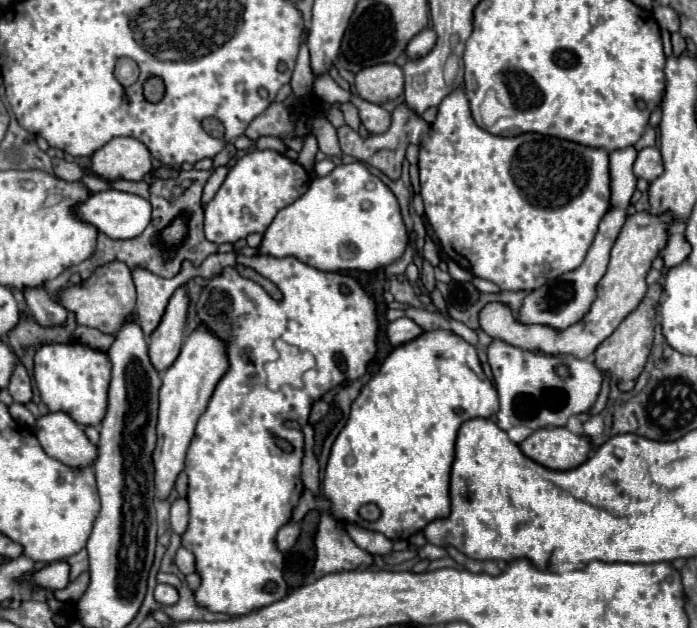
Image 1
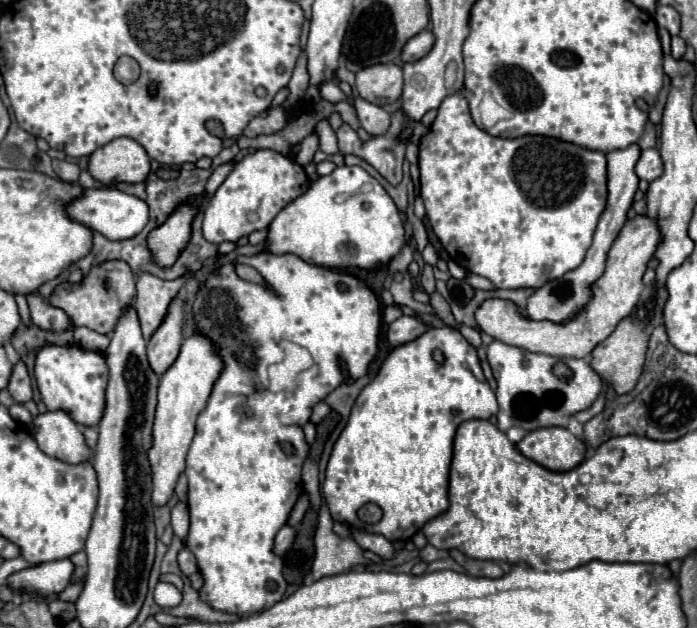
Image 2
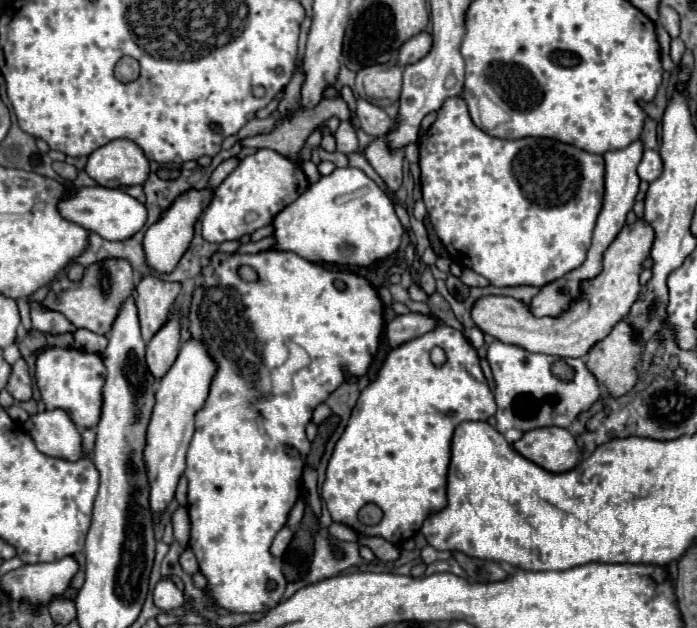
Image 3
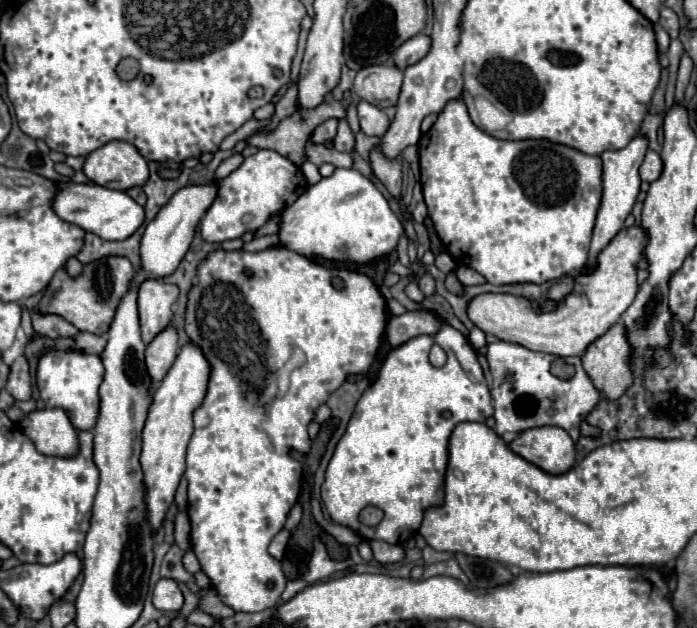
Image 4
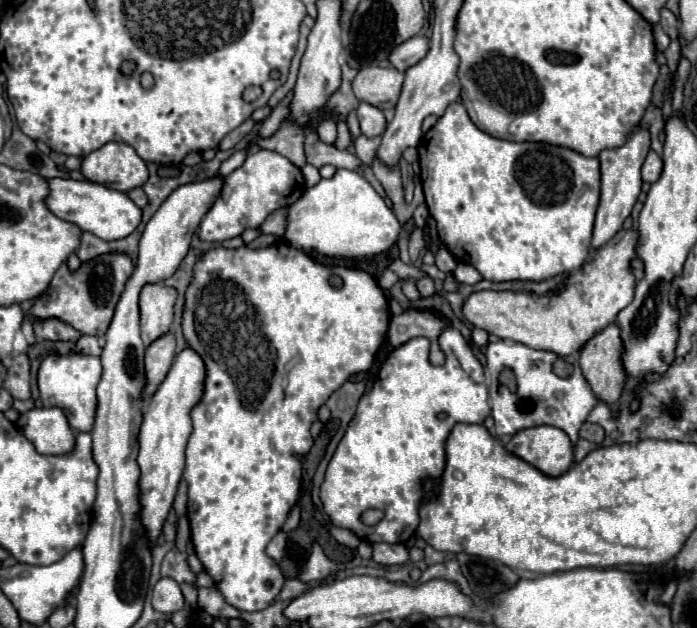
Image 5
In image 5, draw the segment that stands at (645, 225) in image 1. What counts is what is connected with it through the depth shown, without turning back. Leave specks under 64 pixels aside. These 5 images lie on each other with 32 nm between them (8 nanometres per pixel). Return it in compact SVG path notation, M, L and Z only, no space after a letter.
M620 230L612 240L590 254L590 258L562 282L564 286L558 292L550 290L538 296L534 292L480 290L472 292L464 300L462 314L472 326L482 328L488 334L496 334L502 340L544 348L560 356L574 354L596 332L600 332L600 328L606 328L610 322L614 322L620 308L630 304L634 288L630 260L636 256L634 246L636 232Z

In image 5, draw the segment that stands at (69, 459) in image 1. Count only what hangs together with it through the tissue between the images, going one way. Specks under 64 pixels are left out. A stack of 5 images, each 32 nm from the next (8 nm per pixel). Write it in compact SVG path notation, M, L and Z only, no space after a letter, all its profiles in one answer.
M32 408L20 414L16 426L40 454L64 454L74 446L74 432L60 408Z

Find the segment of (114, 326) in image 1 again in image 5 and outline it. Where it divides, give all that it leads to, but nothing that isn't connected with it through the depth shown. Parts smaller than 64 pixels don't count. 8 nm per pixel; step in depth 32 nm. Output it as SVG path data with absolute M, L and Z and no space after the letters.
M110 252L110 254L102 254L94 260L82 262L82 266L76 272L68 270L68 266L62 264L56 270L46 292L28 310L28 316L32 320L58 318L60 322L66 322L72 328L76 328L80 334L104 336L108 330L108 324L114 316L114 306L116 306L132 270L134 270L134 264L132 264L130 256L124 252Z

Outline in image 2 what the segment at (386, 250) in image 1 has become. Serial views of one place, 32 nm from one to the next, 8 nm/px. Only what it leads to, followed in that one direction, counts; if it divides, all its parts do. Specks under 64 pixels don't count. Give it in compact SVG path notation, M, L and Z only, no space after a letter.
M360 166L337 167L328 176L318 178L302 196L288 204L270 224L268 234L268 252L274 254L296 254L302 260L324 266L324 268L372 268L376 264L386 264L392 260L404 246L404 224L398 216L394 200L386 194L382 186L376 186L376 180Z

